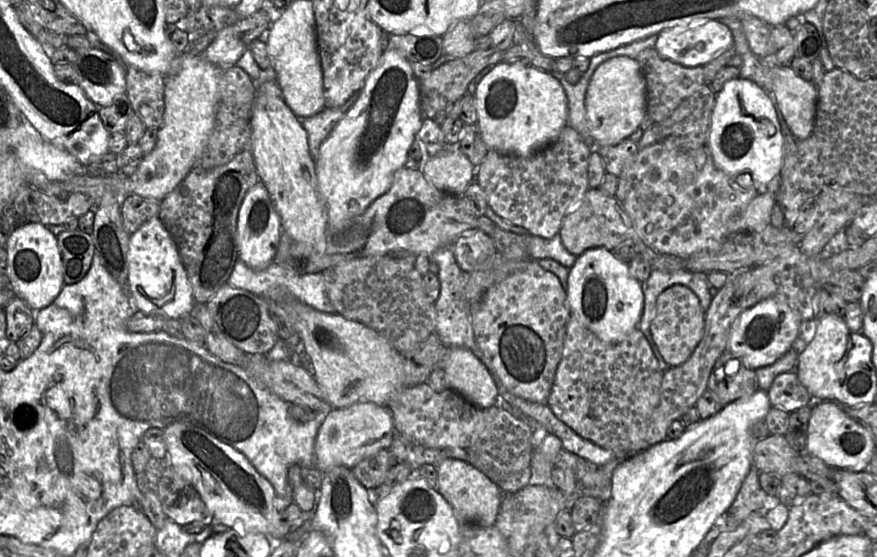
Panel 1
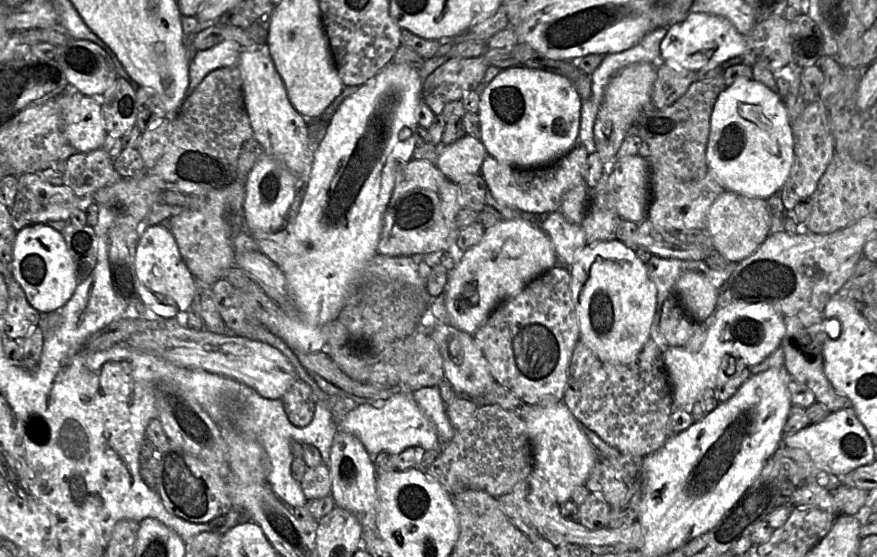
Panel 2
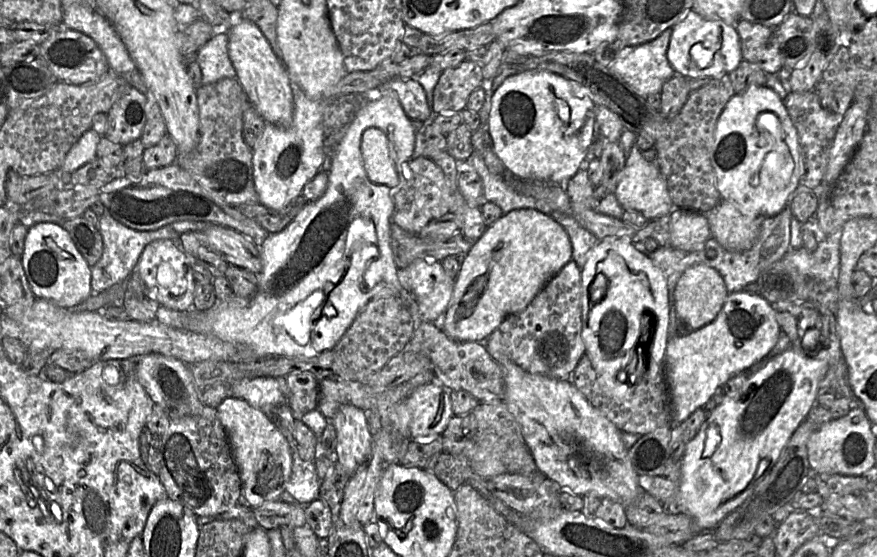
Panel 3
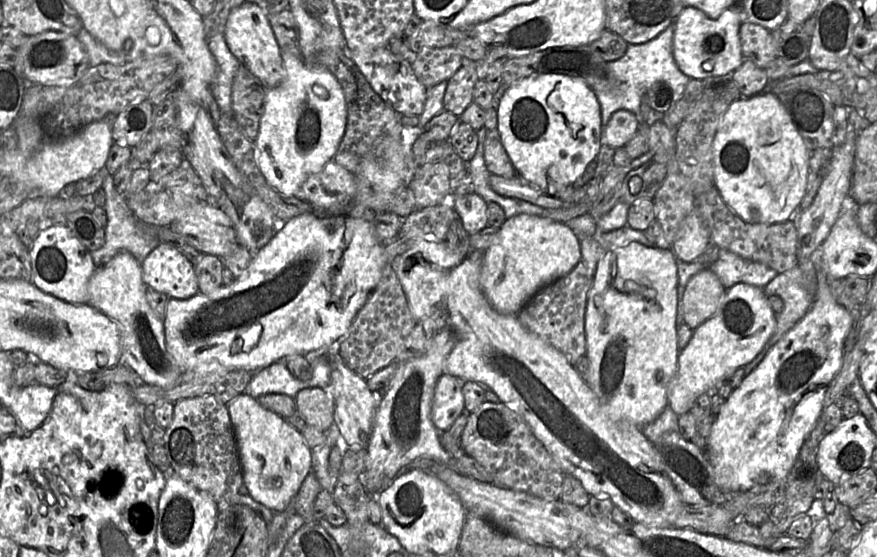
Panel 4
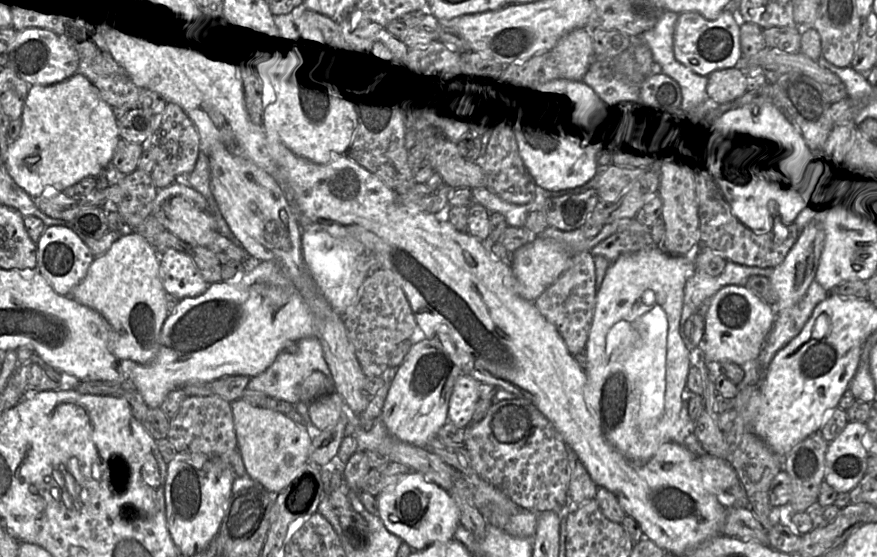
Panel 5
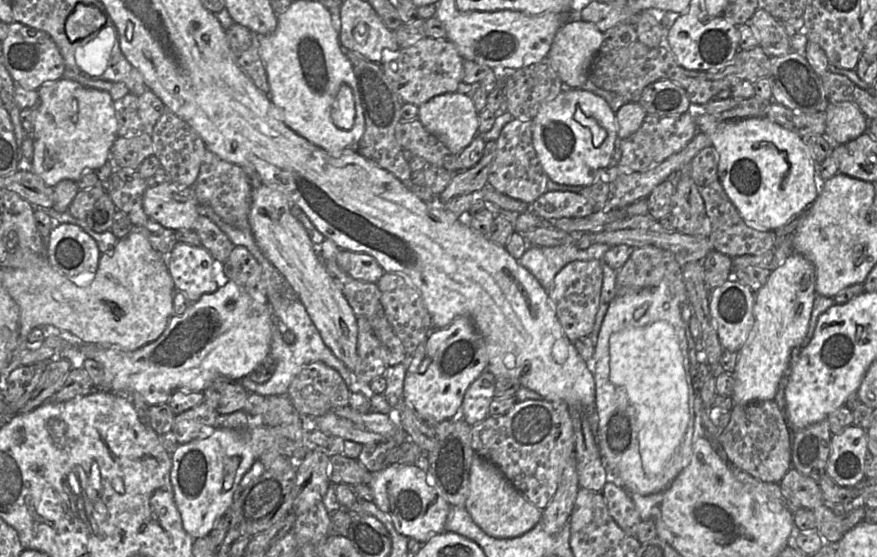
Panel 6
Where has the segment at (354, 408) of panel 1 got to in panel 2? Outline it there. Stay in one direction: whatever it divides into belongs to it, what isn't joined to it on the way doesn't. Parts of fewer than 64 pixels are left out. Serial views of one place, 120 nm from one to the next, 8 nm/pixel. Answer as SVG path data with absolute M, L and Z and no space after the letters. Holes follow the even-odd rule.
M408 390L396 391L387 400L358 405L338 423L337 429L357 437L372 457L380 453L398 454L413 447L421 447L426 451L441 448L433 422L417 404L413 393Z

